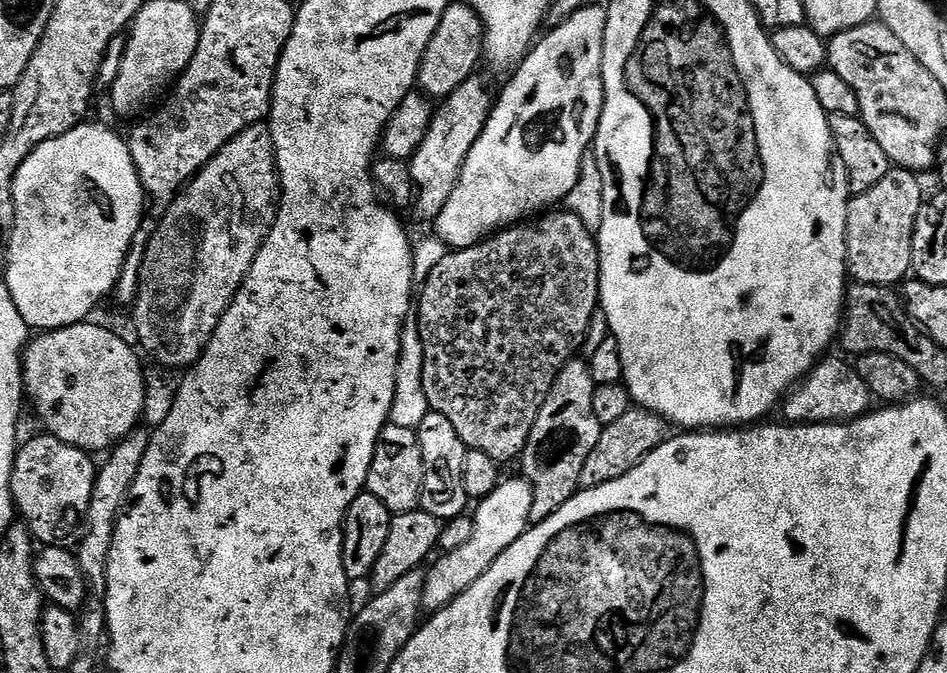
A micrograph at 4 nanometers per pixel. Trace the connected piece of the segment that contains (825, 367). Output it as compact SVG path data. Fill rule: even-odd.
M833 354L825 355L823 360L808 371L808 375L793 387L784 397L783 419L789 424L838 424L845 420L856 420L873 407L872 391L862 382L851 363L839 360Z

